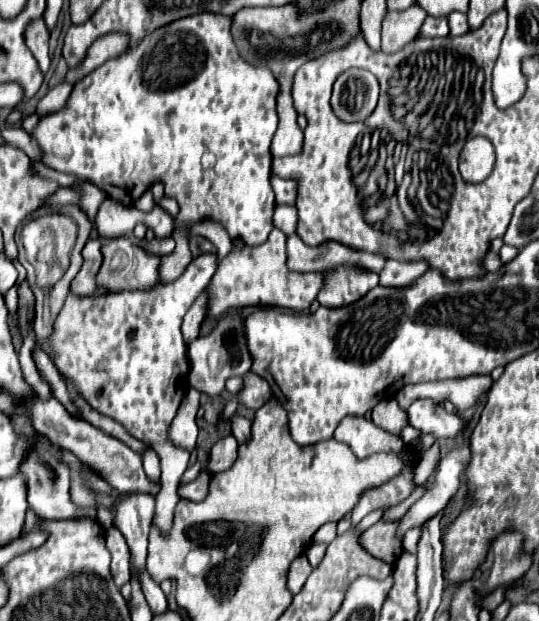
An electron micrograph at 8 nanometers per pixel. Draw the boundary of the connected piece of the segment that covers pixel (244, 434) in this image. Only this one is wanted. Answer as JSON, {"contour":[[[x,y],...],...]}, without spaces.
{"contour":[[[239,414],[229,416],[229,422],[231,422],[231,432],[233,432],[233,436],[237,438],[237,442],[239,442],[239,444],[247,442],[247,438],[249,438],[249,434],[251,434],[251,422],[249,422],[247,418],[239,416]]]}

